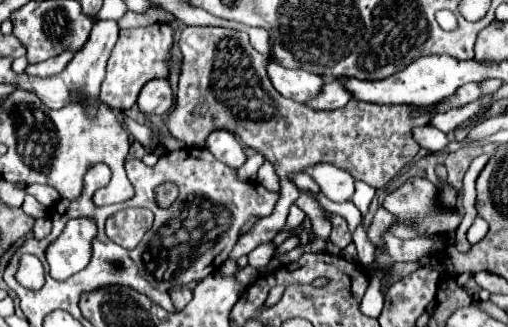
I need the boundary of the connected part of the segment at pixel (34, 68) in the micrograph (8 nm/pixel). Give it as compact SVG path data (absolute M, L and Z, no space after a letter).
M64 51L62 55L54 57L54 59L48 59L48 61L42 61L42 63L36 63L36 65L28 65L26 67L26 73L28 75L34 75L34 77L50 77L50 75L56 75L64 69L64 65L74 57L72 51Z

